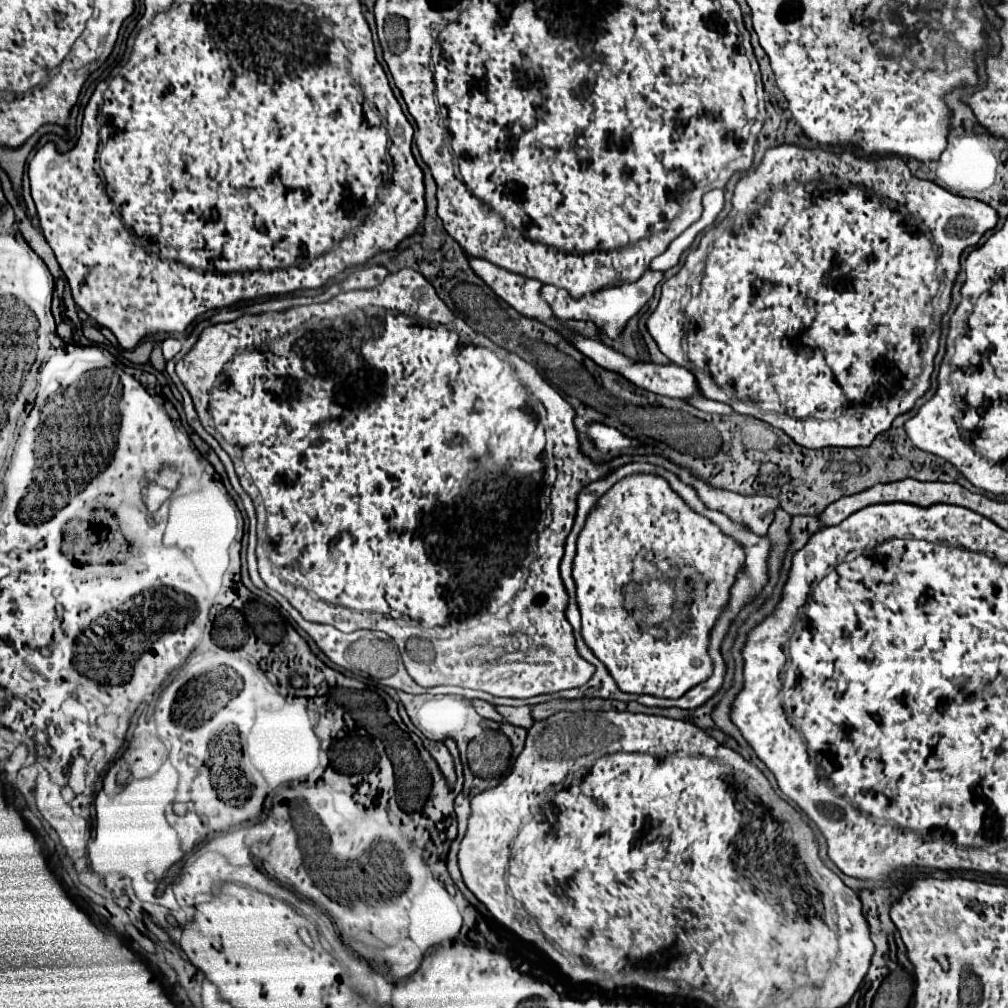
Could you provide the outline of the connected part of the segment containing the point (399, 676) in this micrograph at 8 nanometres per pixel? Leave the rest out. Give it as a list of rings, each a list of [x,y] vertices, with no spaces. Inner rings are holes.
[[[398,661],[396,671],[390,675],[390,687],[400,689],[400,691],[406,691],[406,693],[426,693],[426,689],[420,687],[420,685],[408,675],[408,671],[406,671],[404,665],[402,665],[402,661]]]

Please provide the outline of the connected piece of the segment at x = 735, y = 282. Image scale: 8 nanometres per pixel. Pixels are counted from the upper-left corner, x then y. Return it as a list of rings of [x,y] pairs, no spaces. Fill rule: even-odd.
[[[780,145],[780,147],[768,149],[762,163],[754,171],[748,171],[736,185],[732,205],[734,209],[728,213],[728,217],[702,237],[698,251],[690,250],[692,253],[689,252],[690,255],[687,256],[680,273],[664,281],[660,303],[648,319],[650,335],[658,343],[660,351],[672,363],[692,369],[690,365],[692,361],[696,369],[702,369],[708,375],[712,375],[712,379],[720,387],[700,385],[704,397],[728,403],[736,413],[752,415],[756,419],[770,423],[772,427],[782,429],[798,445],[808,447],[808,449],[870,445],[874,437],[886,431],[900,413],[910,411],[916,400],[922,397],[926,389],[930,387],[930,373],[934,369],[932,359],[938,351],[938,335],[940,335],[938,317],[942,311],[938,309],[948,307],[952,283],[960,269],[962,251],[970,245],[976,245],[980,237],[996,225],[998,221],[996,211],[978,199],[952,195],[950,191],[946,191],[944,187],[932,181],[910,175],[910,169],[898,157],[870,161],[870,159],[860,159],[858,155],[850,151],[830,155],[822,149],[806,151],[796,145]],[[688,289],[692,291],[692,299],[688,301],[686,307],[682,307],[680,301]],[[686,317],[690,317],[690,321],[696,325],[696,331],[692,333],[692,341],[696,341],[696,355],[692,355],[694,359],[690,357],[690,351],[684,351],[684,345],[682,345],[682,329],[684,329]]]

